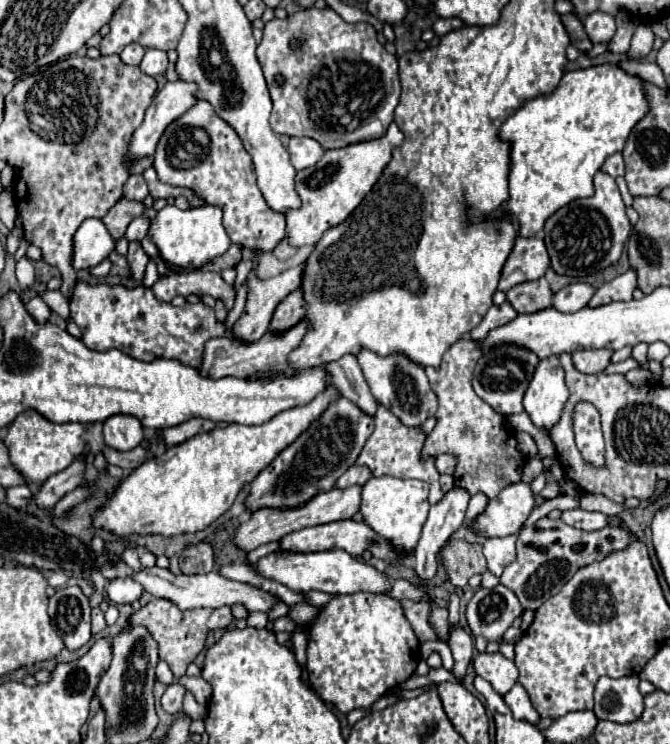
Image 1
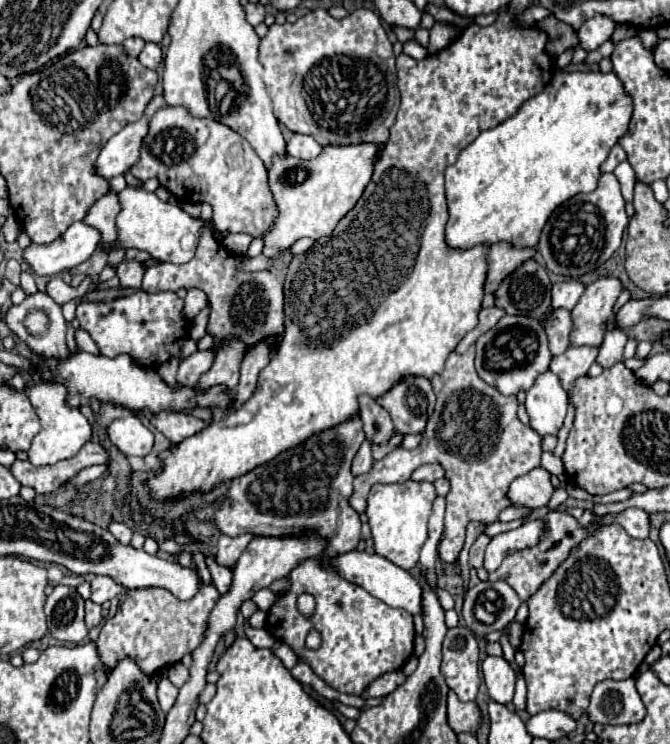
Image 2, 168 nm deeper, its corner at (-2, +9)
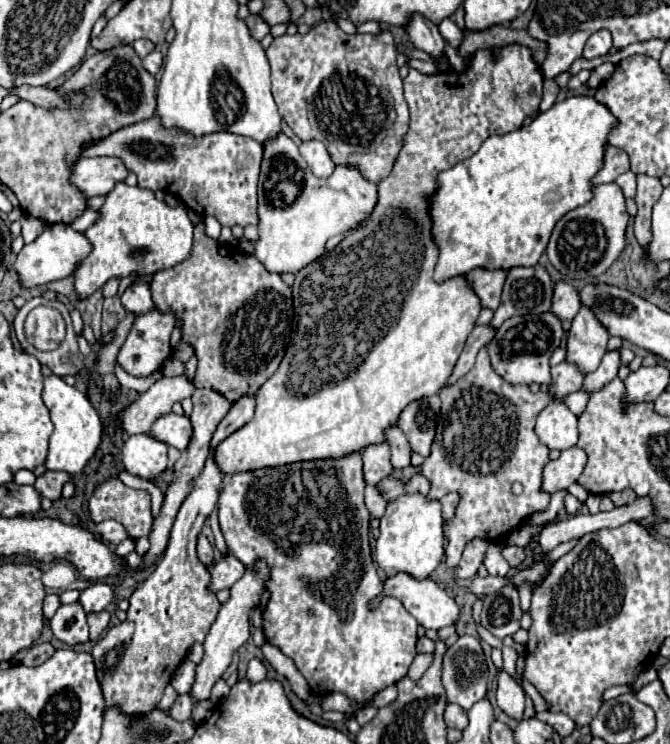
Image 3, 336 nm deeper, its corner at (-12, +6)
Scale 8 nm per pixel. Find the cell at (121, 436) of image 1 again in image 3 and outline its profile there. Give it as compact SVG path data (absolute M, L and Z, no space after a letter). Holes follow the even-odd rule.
M148 433L130 435L122 445L122 463L128 473L142 479L154 479L166 469L166 453L168 445L160 443Z

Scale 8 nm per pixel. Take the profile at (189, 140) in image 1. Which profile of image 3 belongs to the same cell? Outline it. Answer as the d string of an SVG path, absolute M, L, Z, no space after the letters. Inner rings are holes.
M156 115L152 119L128 125L110 137L86 145L84 157L100 157L100 155L114 155L124 161L124 165L136 173L138 185L142 189L162 189L166 193L172 193L178 197L188 209L192 209L198 215L214 215L222 225L226 227L246 227L246 225L258 225L258 175L260 175L260 163L262 163L262 153L264 147L248 137L228 133L228 131L218 131L212 135L202 135L196 139L196 135L188 135L188 131L176 131L174 127L164 127Z

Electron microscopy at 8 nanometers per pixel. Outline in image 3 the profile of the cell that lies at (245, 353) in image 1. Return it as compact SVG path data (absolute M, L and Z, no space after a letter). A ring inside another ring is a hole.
M184 373L178 377L162 377L146 393L142 393L138 401L120 413L122 429L126 435L146 433L158 417L172 413L172 405L190 397L194 389L194 381L186 379Z

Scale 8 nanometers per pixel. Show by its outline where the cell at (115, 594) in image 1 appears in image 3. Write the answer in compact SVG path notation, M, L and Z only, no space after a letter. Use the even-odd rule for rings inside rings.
M92 583L88 589L82 591L80 595L80 603L86 609L86 613L92 611L104 611L110 609L114 605L114 591L110 585L106 583Z

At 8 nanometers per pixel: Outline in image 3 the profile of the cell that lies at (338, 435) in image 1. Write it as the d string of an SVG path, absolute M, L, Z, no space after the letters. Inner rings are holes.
M356 451L352 455L344 455L344 459L320 459L320 461L298 461L292 465L280 465L280 467L266 467L258 471L248 471L248 473L234 473L224 477L224 491L220 493L218 499L218 517L220 517L220 529L226 539L228 549L238 557L246 567L252 567L256 559L264 559L272 573L268 581L268 591L270 591L270 601L264 611L264 635L266 641L276 645L284 655L292 657L298 671L306 677L312 693L330 693L330 691L340 691L346 693L350 699L356 699L360 703L368 701L374 693L380 689L398 683L406 673L410 663L416 657L416 631L418 631L418 621L402 607L402 603L394 597L382 597L380 605L376 609L370 609L368 603L382 593L382 581L374 569L372 557L370 557L370 539L368 539L368 523L370 523L370 513L364 505L364 475L362 475L362 451Z

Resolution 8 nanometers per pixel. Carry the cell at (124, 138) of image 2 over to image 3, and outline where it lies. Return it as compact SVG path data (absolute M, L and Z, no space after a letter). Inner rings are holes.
M92 157L92 159L80 159L74 169L70 181L84 191L84 195L106 195L112 191L112 187L128 177L128 169L120 159L112 157Z

